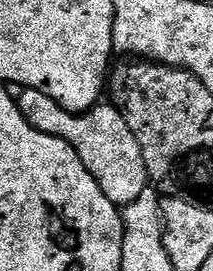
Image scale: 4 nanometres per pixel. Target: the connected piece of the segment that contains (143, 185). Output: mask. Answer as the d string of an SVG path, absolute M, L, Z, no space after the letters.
M21 90L18 95L20 112L34 129L42 133L50 133L62 141L69 143L78 153L82 165L98 181L102 193L110 197L117 205L127 205L150 187L146 161L142 157L142 149L130 133L130 125L122 117L122 113L111 105L97 105L87 113L73 113L66 110L58 101L46 97L41 91Z

